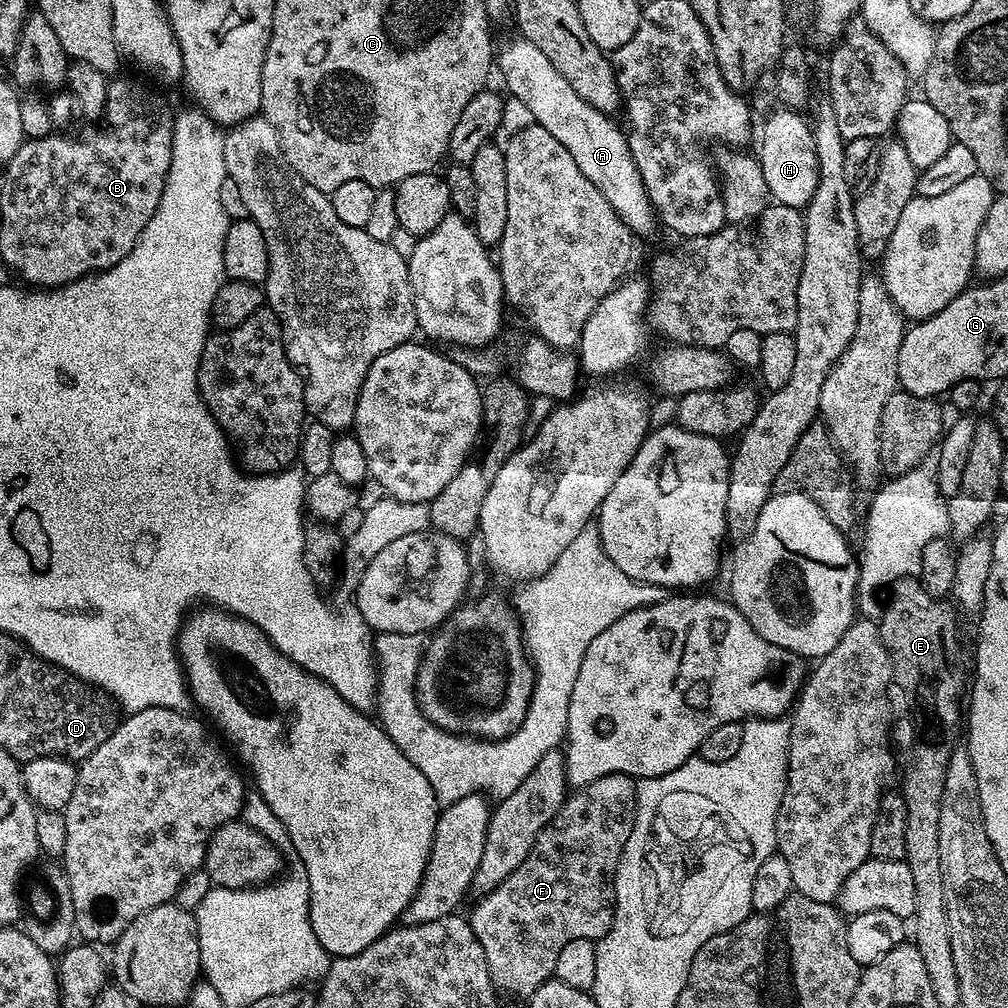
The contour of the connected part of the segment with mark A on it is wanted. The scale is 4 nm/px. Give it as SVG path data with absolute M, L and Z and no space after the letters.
M515 39L498 52L498 72L504 75L507 95L524 104L525 110L532 115L531 119L566 146L578 170L582 170L582 174L586 174L586 178L602 190L602 198L614 206L631 232L637 237L650 235L658 228L656 212L646 194L646 186L642 186L642 174L638 174L638 166L634 166L625 129L621 125L619 128L609 113L600 112L590 106L590 102L582 102L582 98L578 98L578 93L570 87L570 82L554 70L554 65L548 61L546 54L542 54L542 50L538 50L538 46L534 46L534 42Z

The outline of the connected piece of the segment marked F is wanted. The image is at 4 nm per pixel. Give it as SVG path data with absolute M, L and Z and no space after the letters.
M606 774L602 778L590 782L584 788L575 789L564 801L564 805L558 810L555 818L538 834L530 854L526 854L526 862L522 862L522 866L518 866L518 870L514 870L514 874L510 874L510 878L506 878L506 882L502 882L494 890L490 890L475 901L477 904L472 908L470 923L476 935L476 941L482 946L482 952L486 954L486 964L497 993L503 994L505 997L508 995L530 998L538 985L555 977L558 954L562 950L562 946L566 946L566 942L574 942L574 938L598 941L610 930L616 905L616 871L620 865L622 850L634 830L636 821L636 785L637 781L626 774Z

